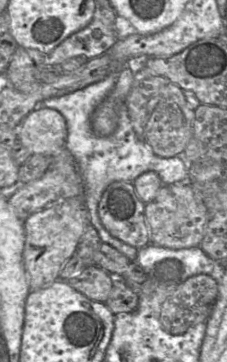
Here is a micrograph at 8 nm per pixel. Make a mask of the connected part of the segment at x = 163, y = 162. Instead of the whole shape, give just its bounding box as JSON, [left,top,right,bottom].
[35,46,188,261]

